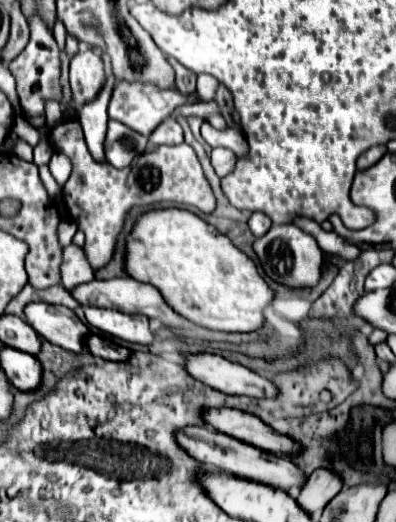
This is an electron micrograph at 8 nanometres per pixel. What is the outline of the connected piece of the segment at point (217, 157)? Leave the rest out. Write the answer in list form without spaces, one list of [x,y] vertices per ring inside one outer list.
[[[214,148],[210,154],[210,160],[212,160],[212,166],[220,178],[228,176],[236,164],[236,156],[228,148]]]

